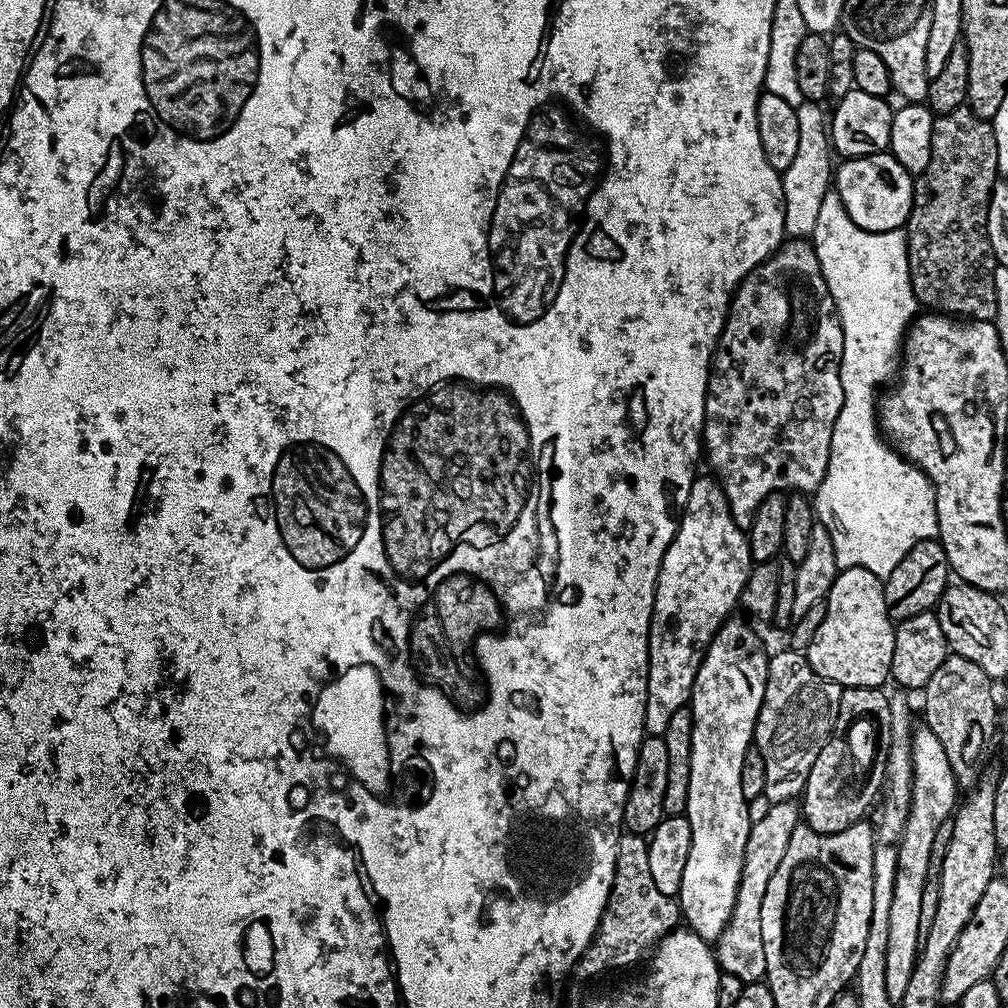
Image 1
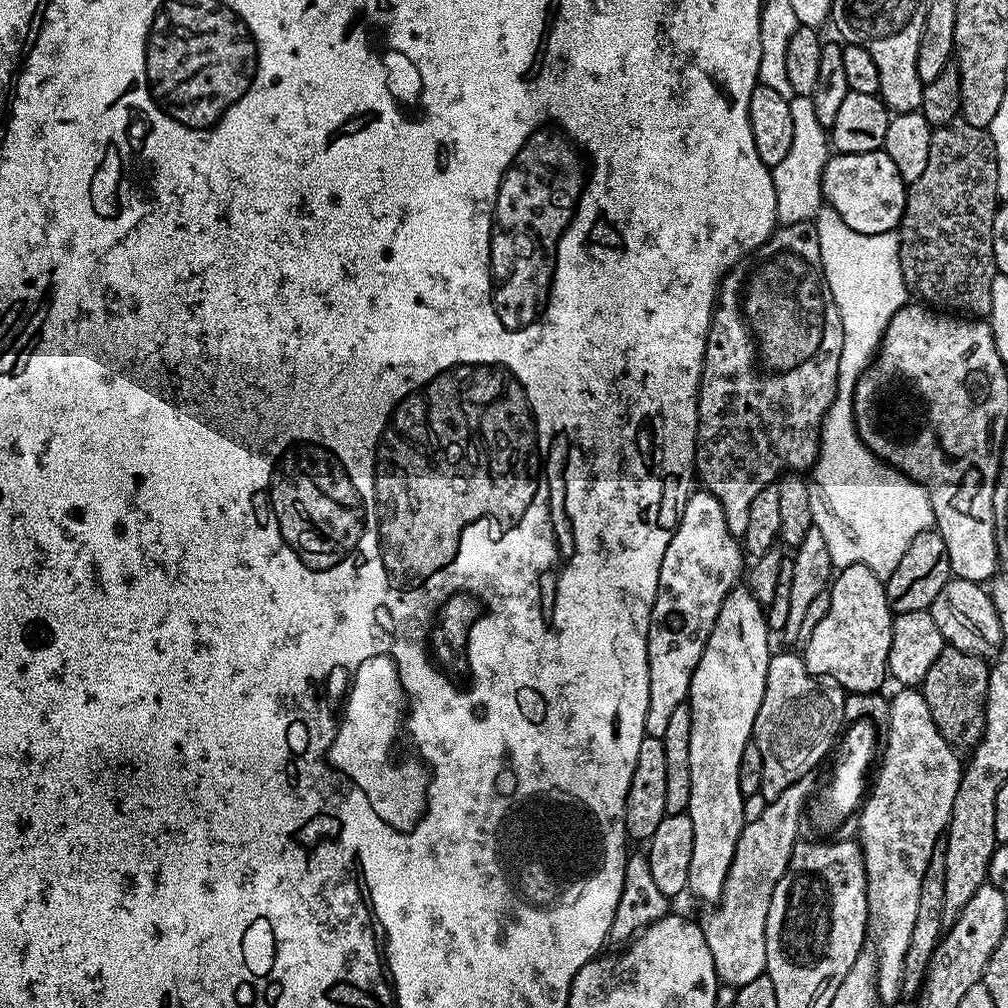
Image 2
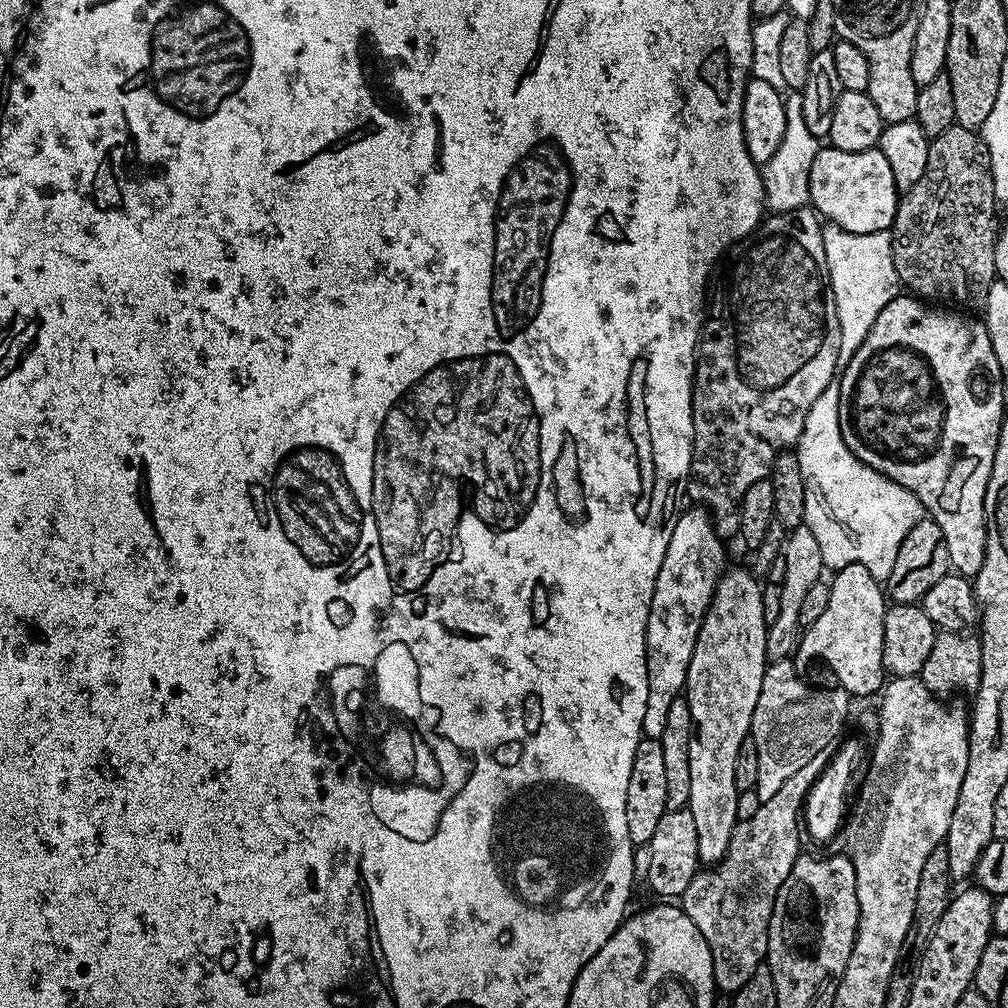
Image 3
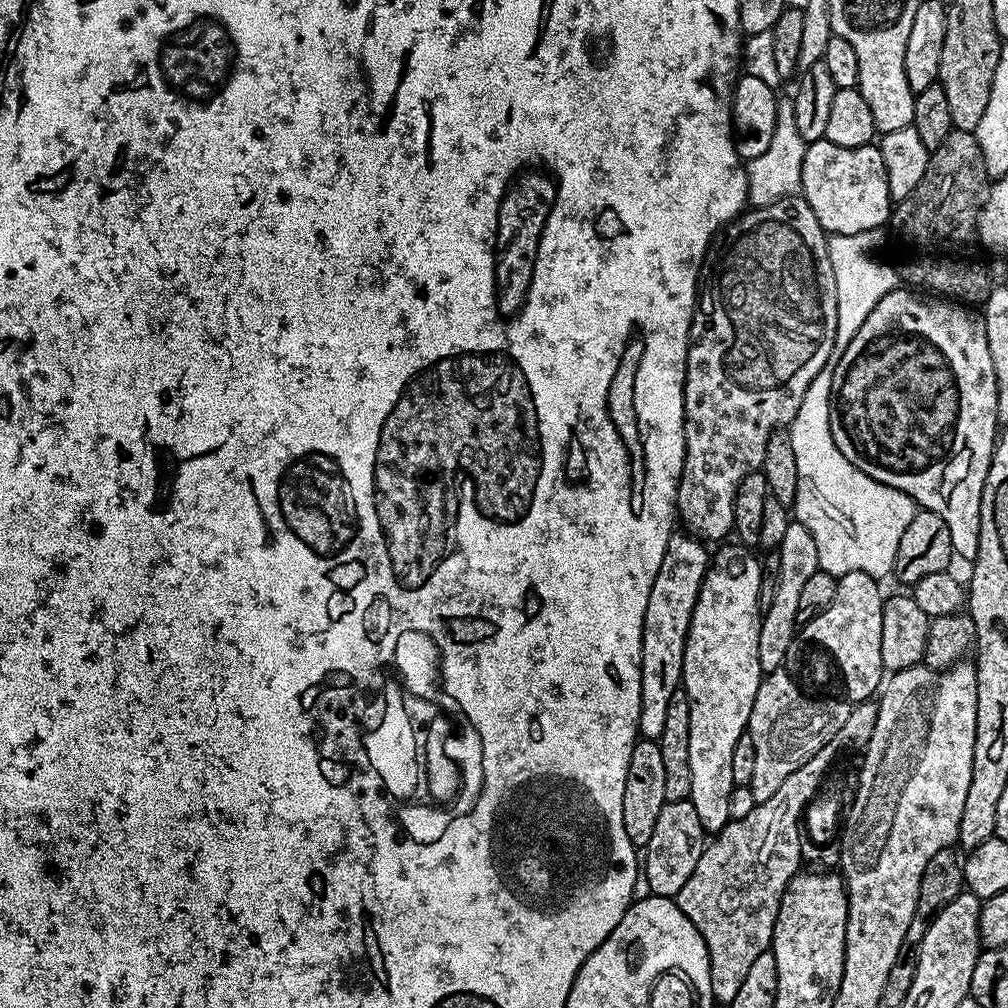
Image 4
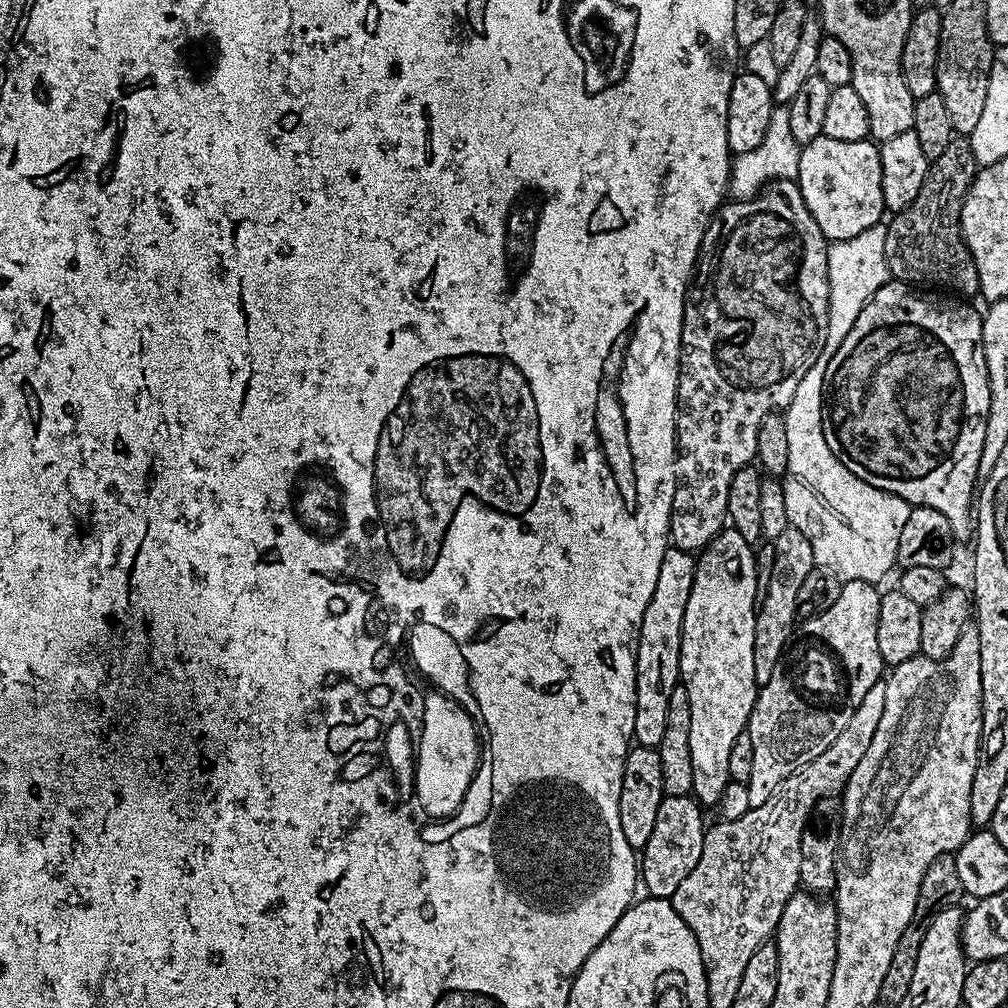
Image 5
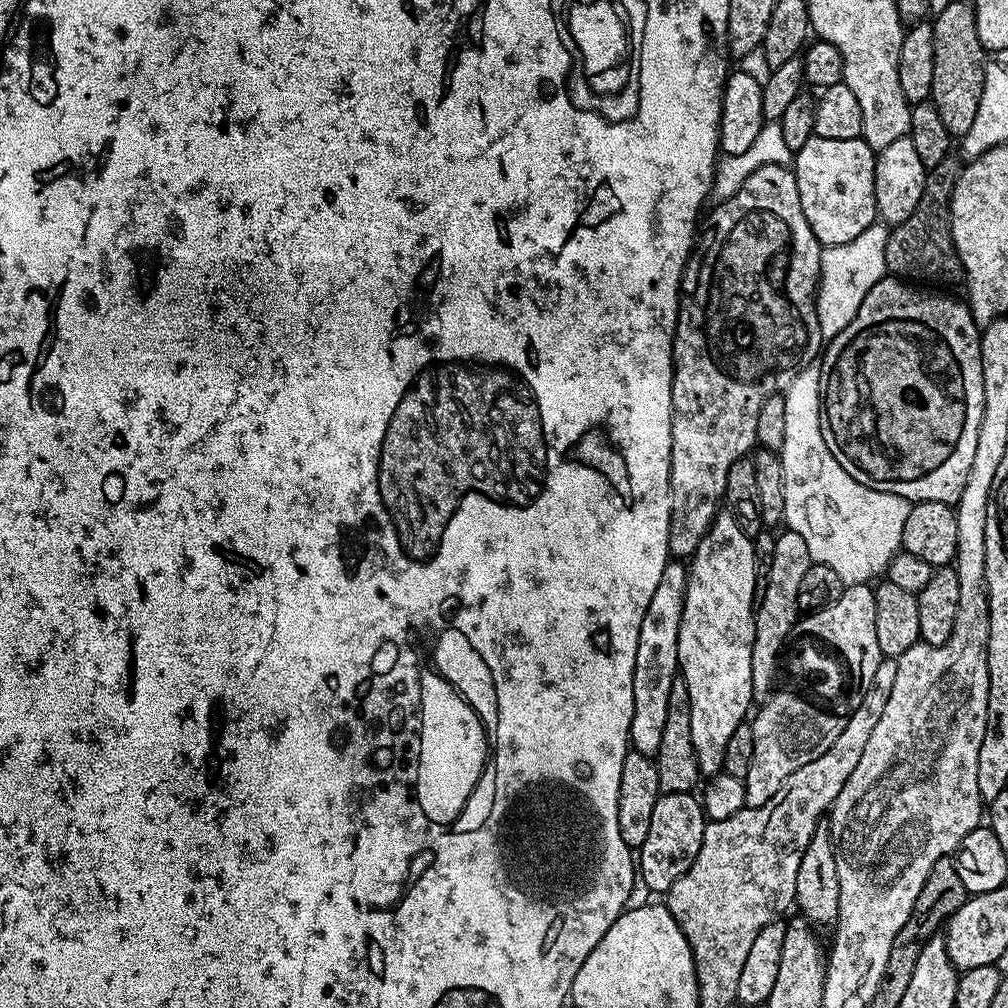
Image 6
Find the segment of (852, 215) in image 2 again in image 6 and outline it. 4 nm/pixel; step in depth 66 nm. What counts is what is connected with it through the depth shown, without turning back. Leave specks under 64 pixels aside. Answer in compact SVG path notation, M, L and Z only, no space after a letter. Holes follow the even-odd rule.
M813 134L795 153L794 171L802 214L822 246L850 242L872 224L877 223L874 198L876 153L862 138L822 138Z

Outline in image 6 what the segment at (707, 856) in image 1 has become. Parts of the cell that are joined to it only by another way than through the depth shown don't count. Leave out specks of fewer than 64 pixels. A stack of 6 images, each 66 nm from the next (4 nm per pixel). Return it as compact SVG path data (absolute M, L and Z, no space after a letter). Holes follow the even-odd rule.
M720 510L687 565L688 585L678 630L678 672L690 694L690 738L694 738L700 775L704 778L711 778L723 769L726 742L730 742L734 730L745 723L754 704L750 654L754 650L754 601L758 596L758 576L756 580L756 548L752 544L755 544L753 537L738 530L738 522L731 512Z

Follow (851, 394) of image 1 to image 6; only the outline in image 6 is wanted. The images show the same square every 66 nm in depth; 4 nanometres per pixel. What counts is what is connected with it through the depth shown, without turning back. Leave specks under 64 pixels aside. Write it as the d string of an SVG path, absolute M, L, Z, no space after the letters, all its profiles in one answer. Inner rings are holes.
M880 222L872 224L850 242L829 245L821 251L820 279L814 297L820 335L829 340L853 320L862 300L885 277L885 246L889 229ZM809 359L783 393L785 440L778 451L784 479L783 523L787 531L802 534L814 564L830 566L845 586L868 584L877 579L879 572L887 573L888 563L901 551L904 512L910 514L912 504L898 494L854 482L838 466L838 458L830 454L826 438L822 438L822 375L823 363Z

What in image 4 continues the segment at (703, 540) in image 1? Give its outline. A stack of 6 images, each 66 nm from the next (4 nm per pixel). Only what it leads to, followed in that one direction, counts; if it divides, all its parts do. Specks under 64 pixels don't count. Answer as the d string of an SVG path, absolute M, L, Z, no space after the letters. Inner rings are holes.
M674 534L669 538L658 578L654 578L654 586L650 590L650 602L646 606L640 655L642 698L638 725L639 735L646 740L659 741L662 730L666 730L666 710L670 706L670 698L674 698L682 684L682 662L690 618L710 563L710 552L704 549L707 547L697 537L683 535Z

